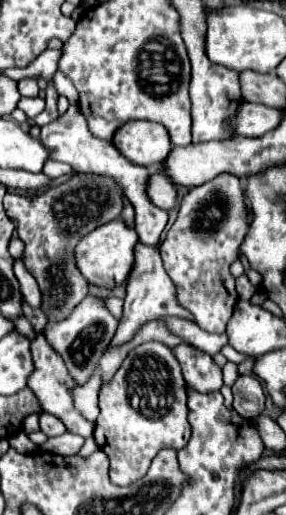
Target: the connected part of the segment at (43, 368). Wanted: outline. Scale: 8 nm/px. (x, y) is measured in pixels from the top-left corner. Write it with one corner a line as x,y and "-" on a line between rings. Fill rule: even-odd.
36,332
36,336
32,338
30,344
30,352
32,352
32,360
34,360
34,370
28,376
28,388
34,392
42,412
56,416
66,430
80,434
82,438
90,438
94,434
94,424
88,422
76,408
74,408
74,400
72,400
72,390
78,386
78,382
74,382
74,378
68,374
64,360
58,356
58,352
48,344
44,332

